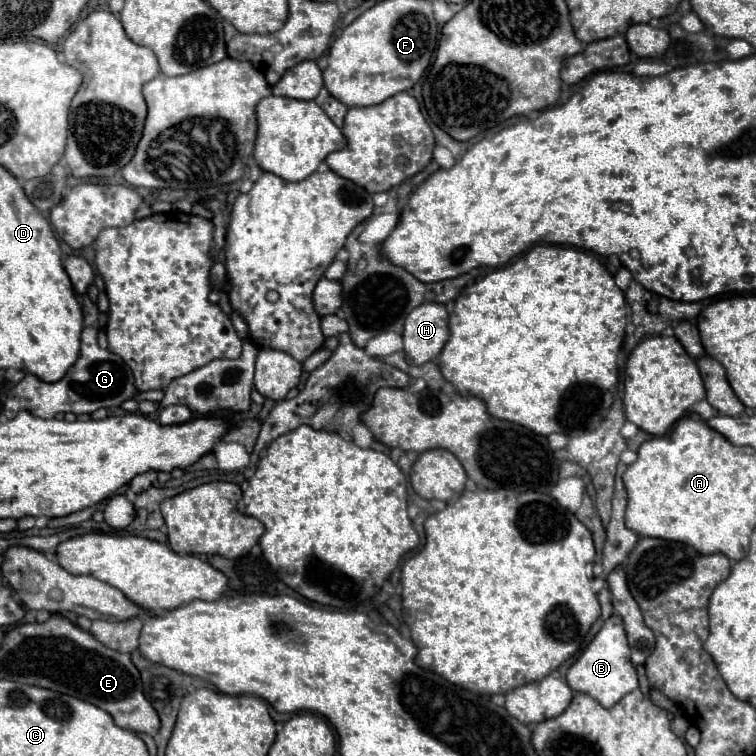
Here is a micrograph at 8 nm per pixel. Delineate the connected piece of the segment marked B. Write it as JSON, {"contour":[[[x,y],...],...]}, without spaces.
{"contour":[[[611,616],[599,634],[591,640],[591,644],[583,650],[577,662],[567,670],[567,684],[575,692],[585,692],[593,696],[603,708],[611,708],[617,704],[625,694],[633,692],[637,684],[637,672],[631,664],[631,652],[627,646],[627,636],[623,630],[623,620],[619,616]]]}

